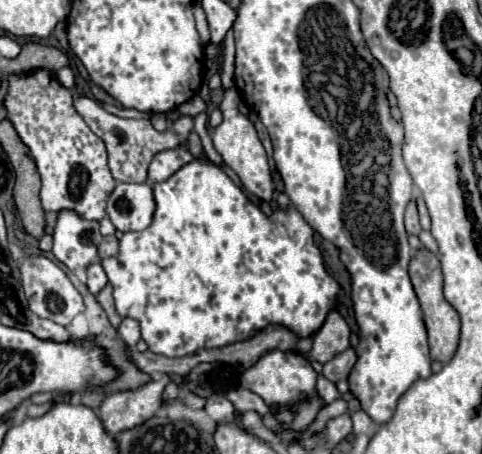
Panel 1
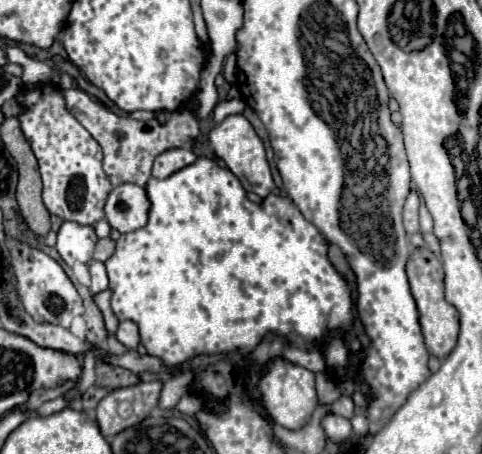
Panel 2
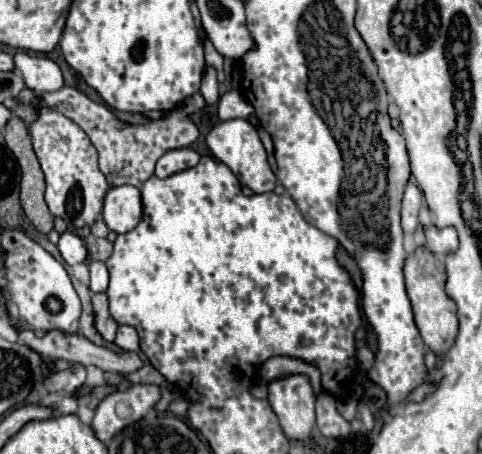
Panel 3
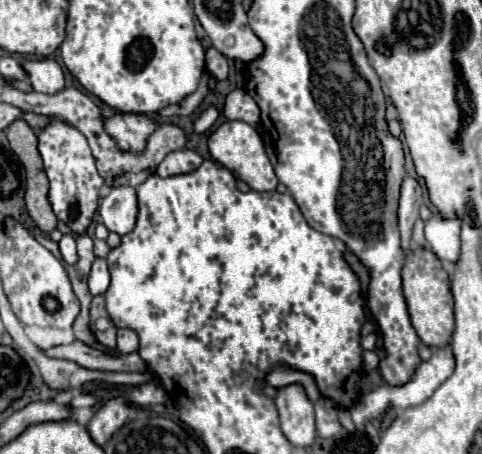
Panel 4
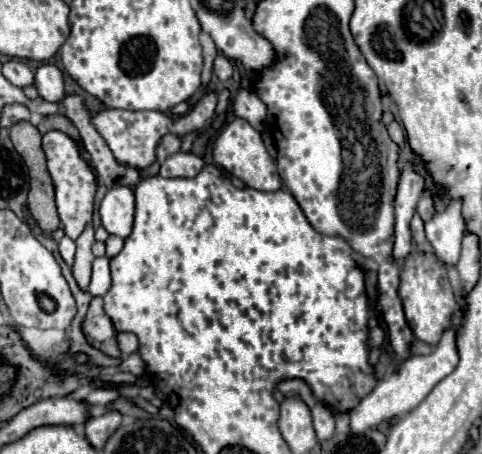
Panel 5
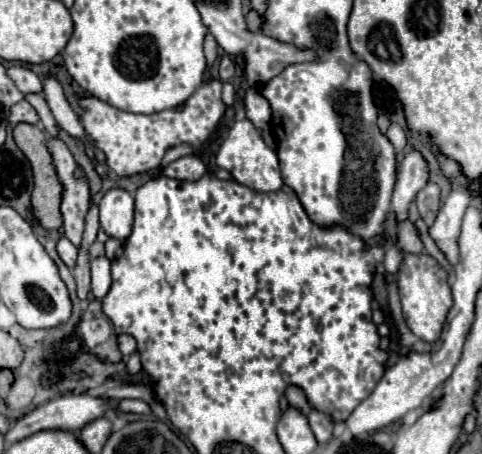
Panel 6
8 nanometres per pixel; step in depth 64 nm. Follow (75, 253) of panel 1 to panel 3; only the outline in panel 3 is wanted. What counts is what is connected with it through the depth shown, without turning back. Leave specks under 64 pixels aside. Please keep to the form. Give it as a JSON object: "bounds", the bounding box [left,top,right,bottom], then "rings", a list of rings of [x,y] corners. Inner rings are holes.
{"bounds":[58,232,88,266],"rings":[[[64,232],[64,234],[60,236],[60,240],[58,240],[58,250],[60,250],[62,258],[64,258],[70,266],[74,266],[74,264],[78,264],[78,262],[84,262],[84,258],[86,258],[86,254],[88,254],[86,242],[84,242],[82,238],[70,234],[70,232]]]}

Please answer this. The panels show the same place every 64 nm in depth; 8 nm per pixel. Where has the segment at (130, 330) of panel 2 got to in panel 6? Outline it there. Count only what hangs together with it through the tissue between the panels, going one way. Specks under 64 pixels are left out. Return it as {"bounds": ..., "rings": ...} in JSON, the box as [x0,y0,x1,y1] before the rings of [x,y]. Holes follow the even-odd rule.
{"bounds":[118,334,136,356],"rings":[[[128,334],[118,336],[118,346],[120,346],[120,352],[124,356],[130,356],[132,352],[136,352],[136,340],[132,336],[128,336]]]}

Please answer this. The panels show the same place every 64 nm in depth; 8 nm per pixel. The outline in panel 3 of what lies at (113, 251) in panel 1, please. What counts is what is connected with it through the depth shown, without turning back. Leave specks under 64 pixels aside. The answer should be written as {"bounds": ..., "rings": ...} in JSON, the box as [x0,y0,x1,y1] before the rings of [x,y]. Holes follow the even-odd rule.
{"bounds":[90,238,112,260],"rings":[[[96,238],[92,244],[90,244],[90,254],[92,254],[92,260],[106,260],[112,252],[112,244],[106,240],[106,238]]]}

